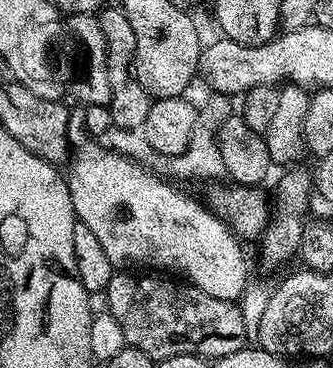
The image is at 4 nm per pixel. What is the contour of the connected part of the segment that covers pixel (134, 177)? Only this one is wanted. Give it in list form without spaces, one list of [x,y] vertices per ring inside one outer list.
[[[85,134],[73,137],[72,155],[68,160],[68,183],[77,223],[88,226],[88,230],[96,234],[100,246],[104,246],[104,254],[108,254],[108,262],[112,262],[118,270],[129,269],[129,264],[135,264],[138,270],[165,270],[177,274],[185,283],[204,290],[204,294],[212,294],[212,298],[237,301],[248,287],[246,256],[238,245],[239,237],[230,225],[222,217],[215,216],[205,203],[197,204],[168,181],[153,176],[136,161],[102,144],[105,143]]]

